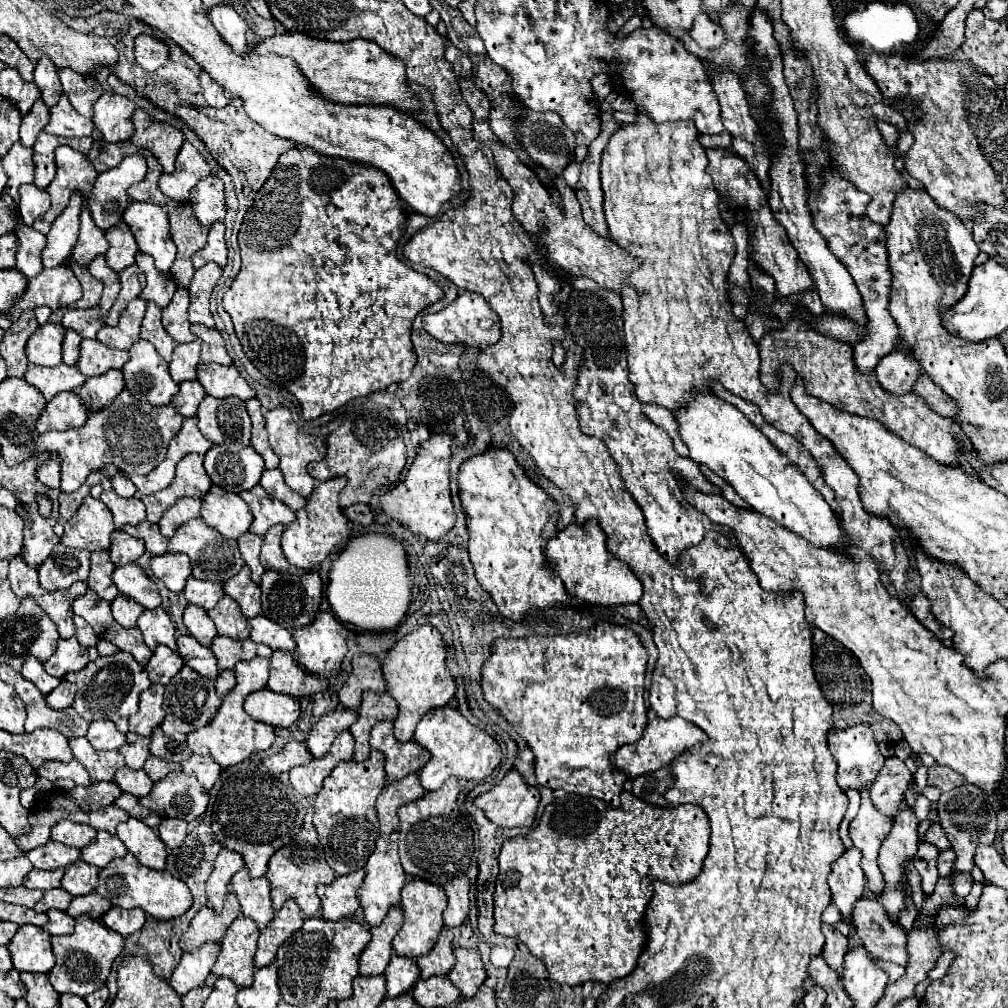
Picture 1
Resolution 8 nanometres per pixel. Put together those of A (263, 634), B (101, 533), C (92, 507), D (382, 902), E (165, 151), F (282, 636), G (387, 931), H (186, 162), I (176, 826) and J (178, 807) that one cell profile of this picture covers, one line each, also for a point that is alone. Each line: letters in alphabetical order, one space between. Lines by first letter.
A F
B C
D
E
G
H
I
J

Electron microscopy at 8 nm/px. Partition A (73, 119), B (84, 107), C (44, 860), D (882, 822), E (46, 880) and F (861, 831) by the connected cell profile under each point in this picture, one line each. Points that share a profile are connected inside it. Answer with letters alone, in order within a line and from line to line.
A
B
C
D F
E

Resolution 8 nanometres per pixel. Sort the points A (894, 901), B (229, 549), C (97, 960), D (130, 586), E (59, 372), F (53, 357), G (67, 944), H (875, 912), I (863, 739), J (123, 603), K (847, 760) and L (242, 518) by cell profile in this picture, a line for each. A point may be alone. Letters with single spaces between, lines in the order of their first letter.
A
B
C G
D
E
F
H
I K
J
L

